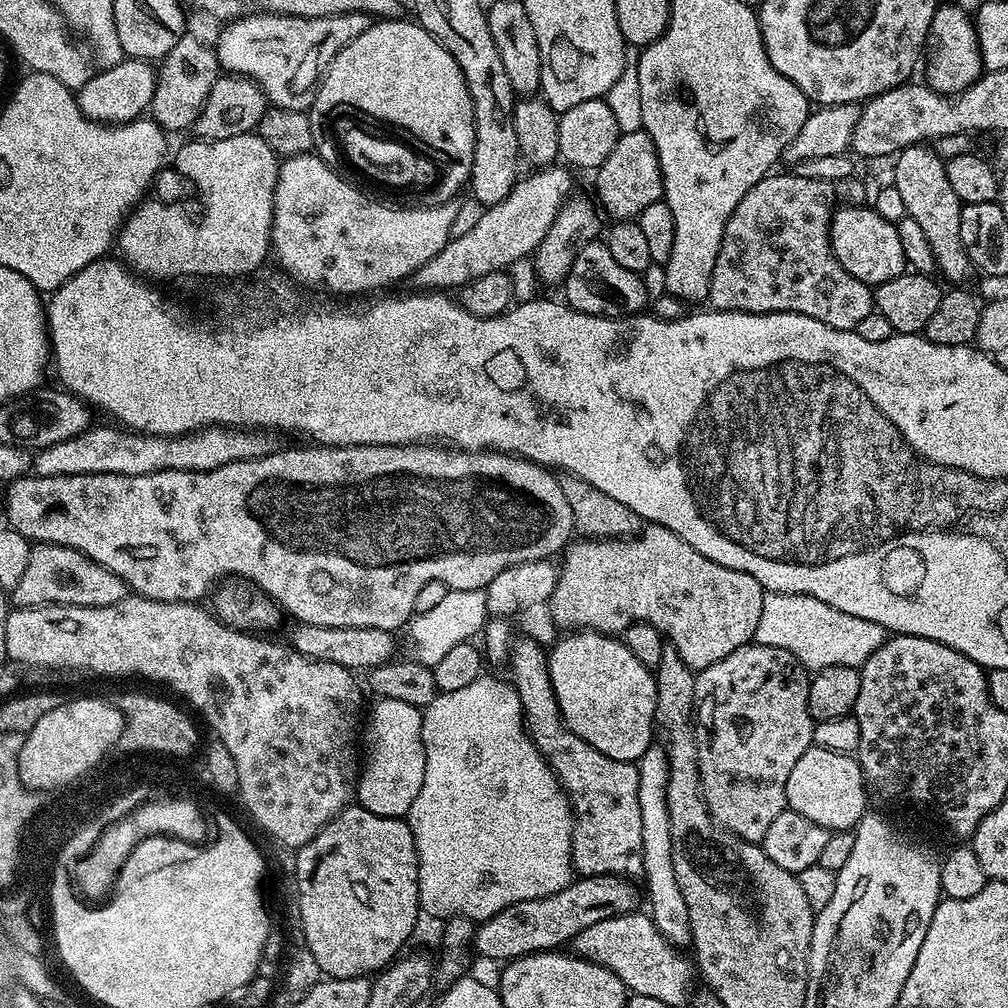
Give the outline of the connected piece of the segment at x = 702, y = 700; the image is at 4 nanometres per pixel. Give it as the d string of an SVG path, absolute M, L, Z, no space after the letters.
M750 643L734 650L734 654L726 654L722 662L714 662L714 666L699 669L696 685L694 686L694 698L696 699L696 710L694 723L696 725L696 744L698 746L698 766L700 767L700 790L704 794L704 801L708 812L715 818L717 824L726 832L733 832L738 838L746 842L760 844L766 838L766 830L774 823L774 818L782 814L788 808L786 798L786 778L790 778L790 770L794 770L794 762L806 754L808 748L813 747L812 725L814 723L810 710L808 709L808 681L809 673L786 650L778 650L774 646L765 644Z

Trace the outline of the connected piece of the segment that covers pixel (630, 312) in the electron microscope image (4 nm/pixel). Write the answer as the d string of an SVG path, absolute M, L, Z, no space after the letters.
M593 242L578 250L578 258L574 258L574 266L570 266L562 285L563 299L568 307L591 316L634 316L650 304L644 279L641 273L625 270L610 254L607 243Z

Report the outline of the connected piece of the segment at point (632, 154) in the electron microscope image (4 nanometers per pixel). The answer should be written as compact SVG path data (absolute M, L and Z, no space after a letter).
M643 130L621 132L618 142L614 142L614 150L610 150L610 158L606 158L606 162L602 162L602 166L595 169L594 176L597 196L595 199L603 215L612 216L613 221L636 220L642 210L646 210L646 206L662 198L658 150L654 150L654 142Z

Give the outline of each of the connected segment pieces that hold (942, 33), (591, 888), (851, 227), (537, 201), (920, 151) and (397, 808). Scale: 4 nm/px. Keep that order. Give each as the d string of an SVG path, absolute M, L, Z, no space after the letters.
M941 3L934 14L928 31L926 63L923 65L928 87L943 96L955 96L966 90L985 71L980 57L980 43L976 37L976 25L970 12L956 4Z
M585 876L573 879L571 884L549 896L514 902L514 906L498 910L489 920L479 921L474 937L475 955L507 962L533 952L559 949L582 934L582 930L594 926L594 922L637 911L636 888L632 884L635 883L623 876Z
M872 206L864 208L837 207L832 214L830 238L834 258L842 262L842 270L862 283L875 286L882 282L890 282L890 278L898 278L906 271L906 261L902 254L902 242L898 238L898 230L893 221L879 216Z
M549 166L529 171L529 176L517 179L506 198L497 204L489 204L484 212L464 233L453 235L430 262L426 262L410 277L416 290L459 290L464 285L482 278L482 274L505 271L518 258L529 258L546 236L546 230L554 226L560 207L573 195L573 173L564 166Z
M917 146L905 148L895 157L896 169L890 174L891 183L894 185L894 193L900 199L903 211L918 226L922 226L927 240L930 241L930 250L934 250L934 258L939 275L952 280L953 285L960 286L971 276L974 269L966 250L962 246L962 207L958 194L954 194L954 186L950 186L948 177L948 165L946 161L931 147Z
M398 698L377 699L375 703L372 713L369 716L367 713L366 727L362 732L362 767L358 772L354 796L361 808L374 814L404 818L410 806L414 806L414 798L418 798L422 790L422 778L426 774L426 750L422 742L424 718L419 707L400 702Z

